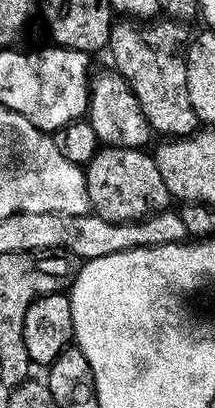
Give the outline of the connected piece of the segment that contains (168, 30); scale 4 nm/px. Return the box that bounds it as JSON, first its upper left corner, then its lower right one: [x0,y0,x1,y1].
[108,19,198,139]

